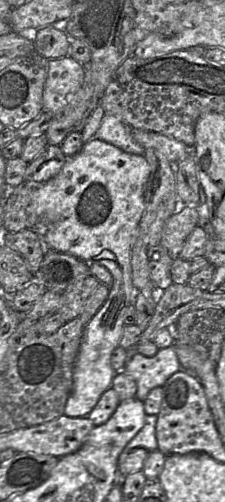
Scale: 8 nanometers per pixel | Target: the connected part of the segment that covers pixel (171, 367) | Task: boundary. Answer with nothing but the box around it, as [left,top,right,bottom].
[123,346,181,401]

